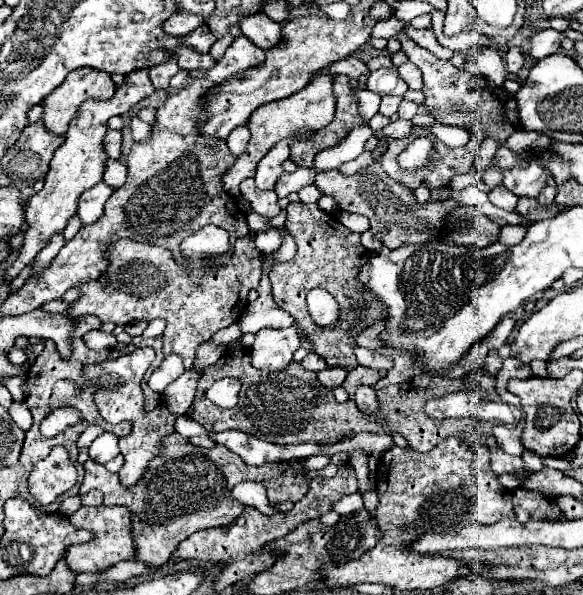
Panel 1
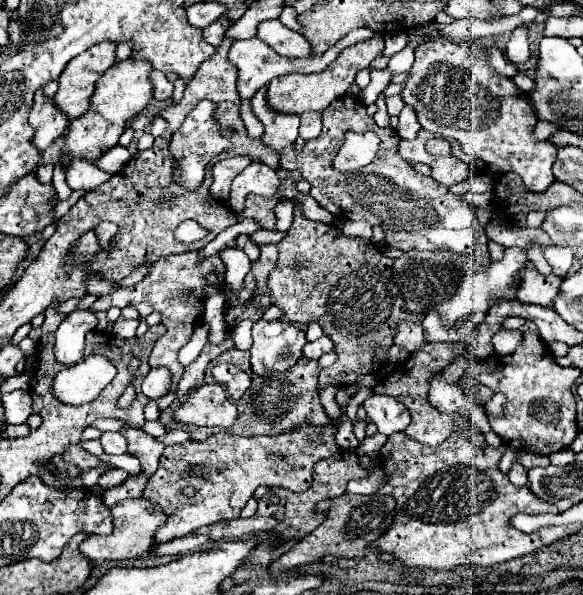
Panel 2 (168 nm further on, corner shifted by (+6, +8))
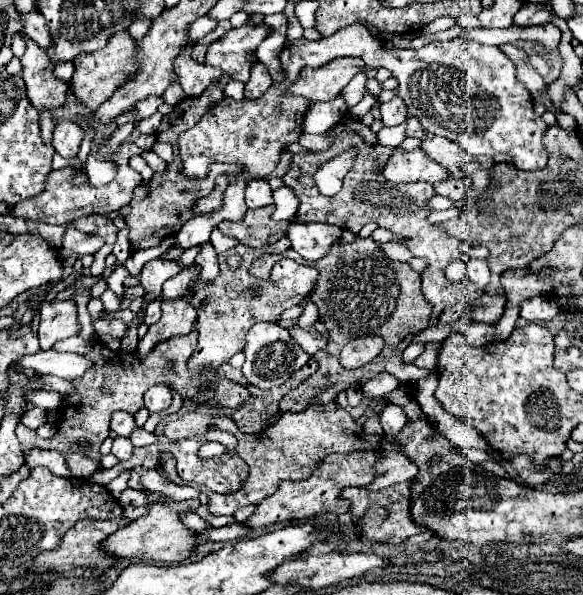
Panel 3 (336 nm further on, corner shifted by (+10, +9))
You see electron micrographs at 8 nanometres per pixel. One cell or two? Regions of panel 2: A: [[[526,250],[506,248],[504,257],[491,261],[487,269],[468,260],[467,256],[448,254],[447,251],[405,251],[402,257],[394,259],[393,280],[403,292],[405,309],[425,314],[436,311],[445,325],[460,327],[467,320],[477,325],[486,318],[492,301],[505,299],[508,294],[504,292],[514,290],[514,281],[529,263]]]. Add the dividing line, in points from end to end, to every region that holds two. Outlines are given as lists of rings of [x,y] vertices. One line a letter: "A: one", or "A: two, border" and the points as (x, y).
A: one

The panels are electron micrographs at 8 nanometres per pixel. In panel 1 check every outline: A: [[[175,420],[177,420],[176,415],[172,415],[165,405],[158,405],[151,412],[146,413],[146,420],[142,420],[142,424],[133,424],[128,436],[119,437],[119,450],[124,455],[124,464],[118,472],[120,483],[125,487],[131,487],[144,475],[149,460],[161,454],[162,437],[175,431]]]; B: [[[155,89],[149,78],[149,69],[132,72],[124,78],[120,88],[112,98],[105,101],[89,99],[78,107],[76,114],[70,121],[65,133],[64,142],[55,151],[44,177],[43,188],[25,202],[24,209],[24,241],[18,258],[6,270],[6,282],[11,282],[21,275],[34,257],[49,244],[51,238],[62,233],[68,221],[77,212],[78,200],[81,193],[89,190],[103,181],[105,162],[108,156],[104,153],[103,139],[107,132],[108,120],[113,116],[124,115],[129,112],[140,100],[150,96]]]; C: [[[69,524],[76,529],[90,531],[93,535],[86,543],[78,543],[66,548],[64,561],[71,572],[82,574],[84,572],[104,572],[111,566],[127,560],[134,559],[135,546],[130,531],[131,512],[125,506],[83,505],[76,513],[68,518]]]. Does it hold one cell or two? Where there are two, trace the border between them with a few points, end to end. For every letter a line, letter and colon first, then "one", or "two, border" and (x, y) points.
A: one
B: one
C: one

